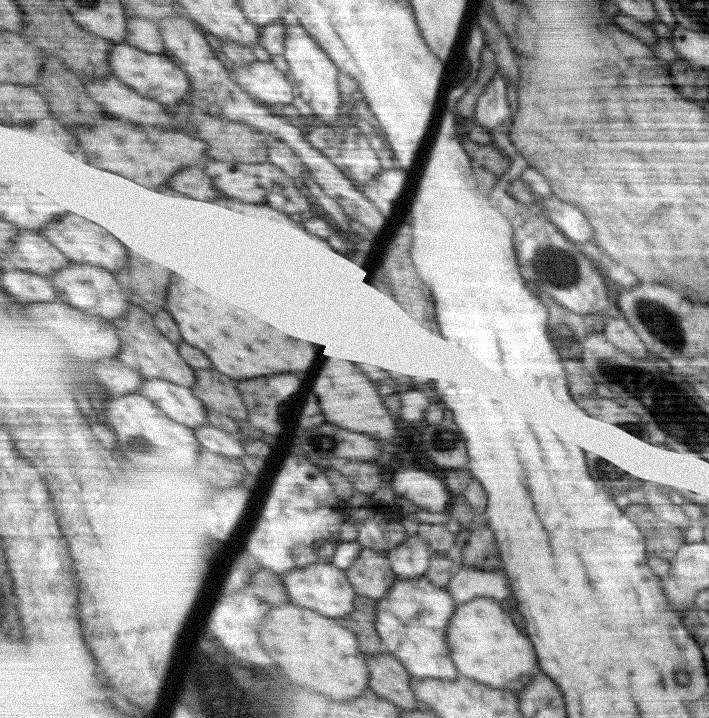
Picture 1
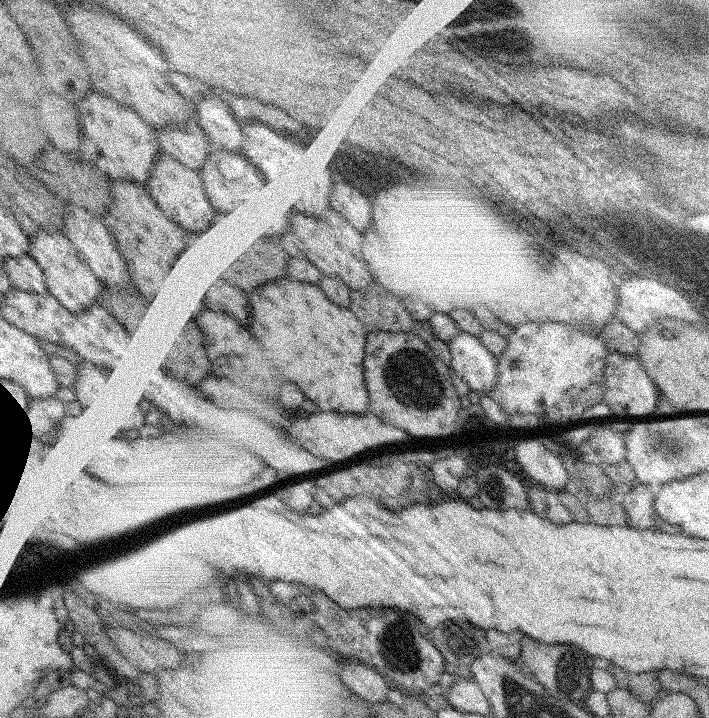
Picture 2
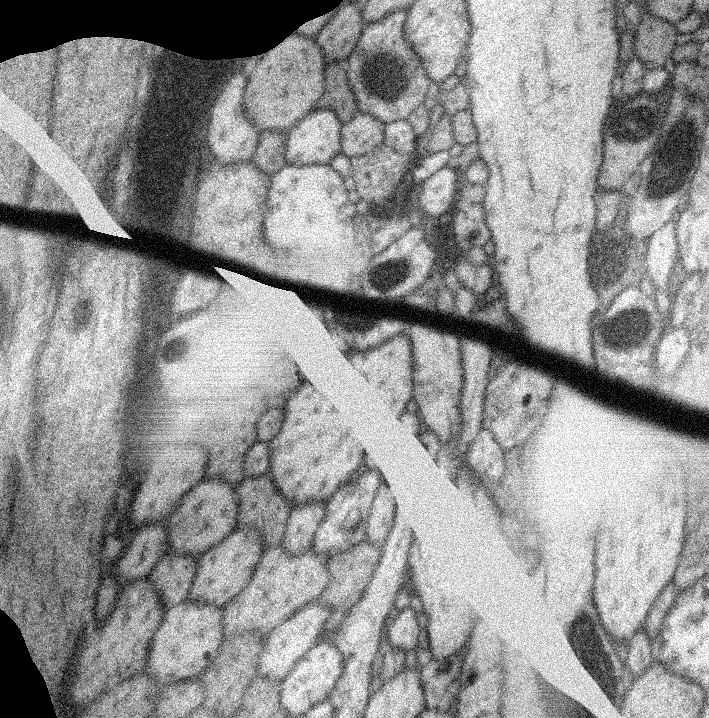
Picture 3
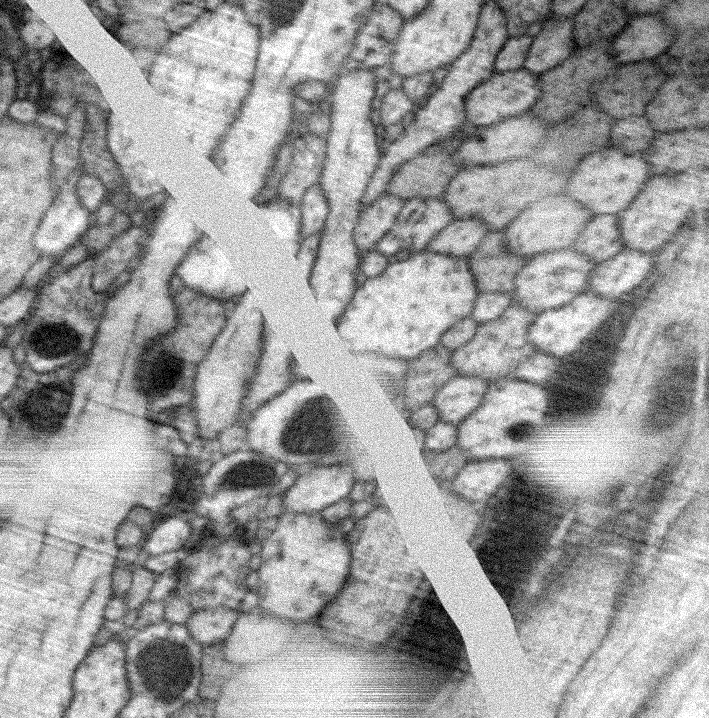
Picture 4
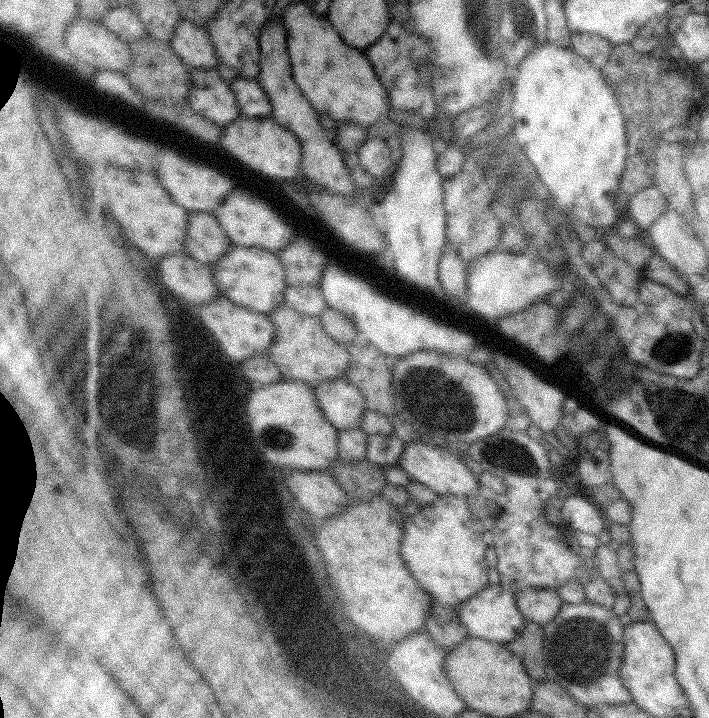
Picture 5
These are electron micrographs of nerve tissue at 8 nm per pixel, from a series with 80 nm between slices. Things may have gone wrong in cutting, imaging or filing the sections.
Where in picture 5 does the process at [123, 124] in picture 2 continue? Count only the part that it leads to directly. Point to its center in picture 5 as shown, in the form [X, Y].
[199, 176]

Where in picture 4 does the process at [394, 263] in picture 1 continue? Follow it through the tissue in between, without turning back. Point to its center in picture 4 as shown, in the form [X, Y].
[165, 375]

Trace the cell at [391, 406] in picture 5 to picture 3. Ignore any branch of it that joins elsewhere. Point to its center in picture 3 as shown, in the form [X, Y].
[282, 376]

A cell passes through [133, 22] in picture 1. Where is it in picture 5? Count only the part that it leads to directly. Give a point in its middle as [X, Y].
[253, 100]

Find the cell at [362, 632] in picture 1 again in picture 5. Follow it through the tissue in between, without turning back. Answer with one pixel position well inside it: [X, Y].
[531, 648]

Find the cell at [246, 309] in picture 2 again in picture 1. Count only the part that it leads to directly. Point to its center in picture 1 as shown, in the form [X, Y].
[192, 181]

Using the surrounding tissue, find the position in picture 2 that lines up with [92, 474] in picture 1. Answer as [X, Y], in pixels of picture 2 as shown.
[441, 148]

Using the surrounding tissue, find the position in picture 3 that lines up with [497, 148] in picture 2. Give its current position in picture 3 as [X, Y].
[102, 284]

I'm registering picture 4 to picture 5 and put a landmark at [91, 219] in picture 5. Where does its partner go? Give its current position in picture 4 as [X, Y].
[704, 219]

